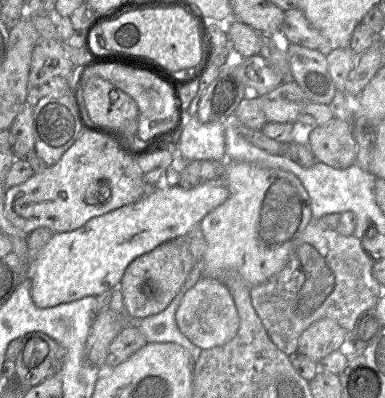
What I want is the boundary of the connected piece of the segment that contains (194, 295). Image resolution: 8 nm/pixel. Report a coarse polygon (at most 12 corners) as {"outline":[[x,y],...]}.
{"outline":[[201,277],[175,313],[201,349],[228,343],[240,326],[230,291]]}

